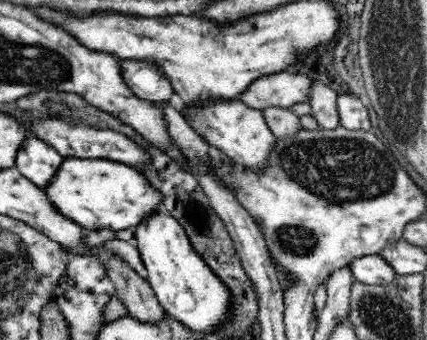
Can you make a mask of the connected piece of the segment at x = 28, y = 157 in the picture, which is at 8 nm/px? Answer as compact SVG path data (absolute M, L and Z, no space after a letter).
M37 136L28 138L17 154L16 168L36 184L46 186L62 164L62 156Z

